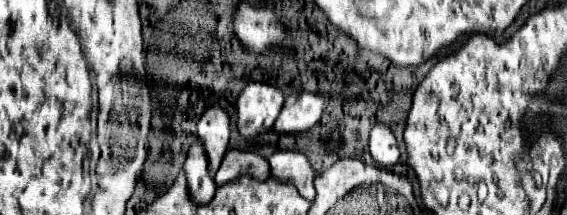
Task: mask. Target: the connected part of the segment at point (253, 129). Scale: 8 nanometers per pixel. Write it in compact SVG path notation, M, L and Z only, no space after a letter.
M266 81L250 83L236 99L238 129L242 137L252 139L272 127L284 105L284 91L276 85L266 85Z

